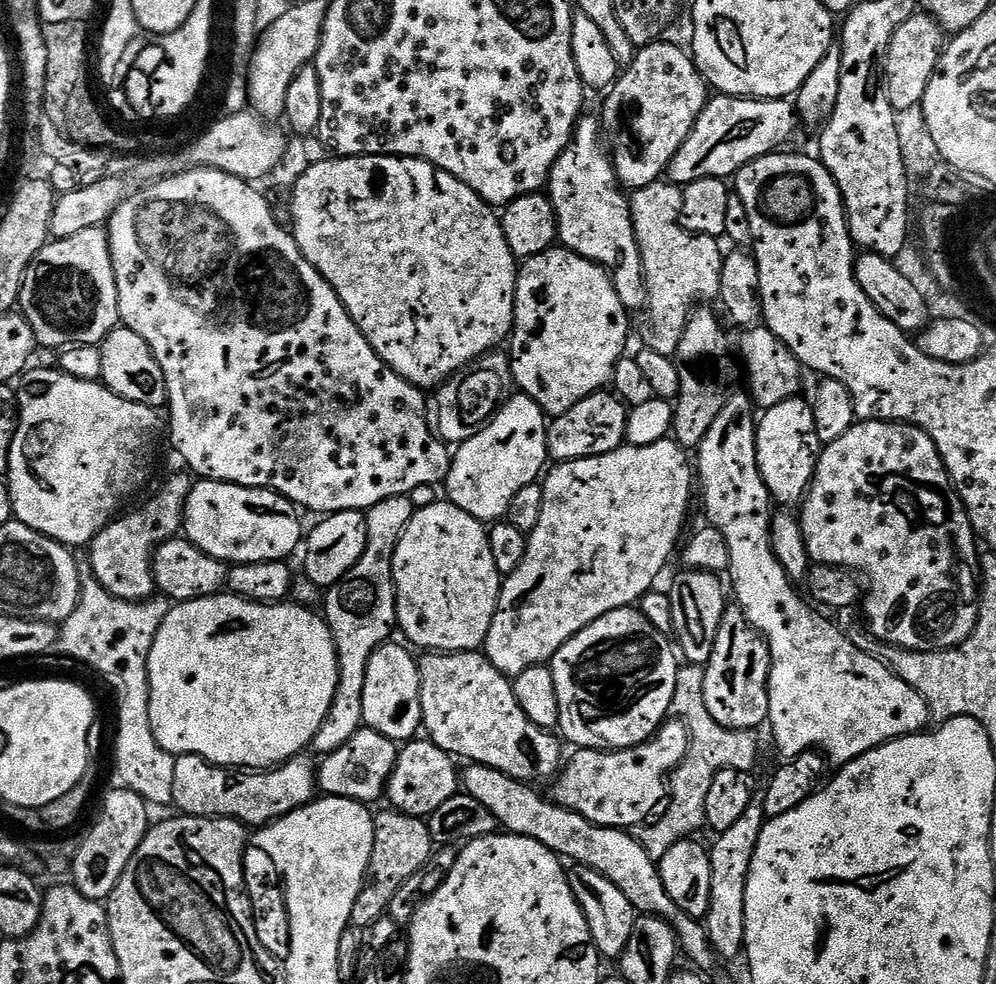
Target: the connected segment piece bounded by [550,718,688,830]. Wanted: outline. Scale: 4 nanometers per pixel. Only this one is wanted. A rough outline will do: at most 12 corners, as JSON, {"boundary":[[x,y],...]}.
{"boundary":[[688,728],[582,748],[550,796],[598,826],[632,830],[665,803]]}

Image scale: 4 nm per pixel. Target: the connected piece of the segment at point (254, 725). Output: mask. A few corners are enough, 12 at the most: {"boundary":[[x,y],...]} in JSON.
{"boundary":[[231,594],[169,607],[150,730],[271,770],[330,714],[328,621]]}

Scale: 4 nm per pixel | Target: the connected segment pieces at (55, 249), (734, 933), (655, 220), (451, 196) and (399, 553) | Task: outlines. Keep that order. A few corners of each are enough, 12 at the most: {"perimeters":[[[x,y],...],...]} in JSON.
{"perimeters":[[[103,227],[53,239],[18,308],[41,349],[99,345],[120,324]],[[764,805],[710,844],[712,950],[744,952],[746,882],[766,817]],[[668,180],[630,198],[647,284],[641,343],[675,357],[720,294],[724,250],[680,224]],[[336,156],[290,231],[416,388],[499,349],[518,261],[413,156]],[[417,507],[392,567],[420,650],[483,649],[502,577],[488,528]]]}

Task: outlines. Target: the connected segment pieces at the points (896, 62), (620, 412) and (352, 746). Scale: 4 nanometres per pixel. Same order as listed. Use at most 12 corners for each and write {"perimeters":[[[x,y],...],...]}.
{"perimeters":[[[923,10],[906,18],[884,63],[897,113],[923,105],[945,47]],[[601,390],[548,425],[553,461],[610,454],[628,408]],[[362,726],[319,761],[326,796],[375,805],[397,741]]]}

